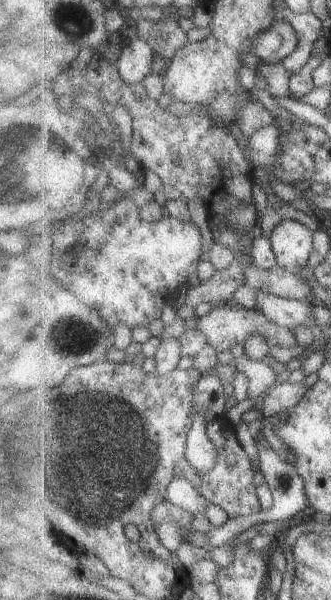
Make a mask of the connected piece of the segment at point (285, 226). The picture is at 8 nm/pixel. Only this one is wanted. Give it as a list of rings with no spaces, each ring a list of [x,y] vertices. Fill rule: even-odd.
[[[281,220],[271,232],[270,242],[280,267],[298,271],[314,252],[315,232],[296,220]]]

